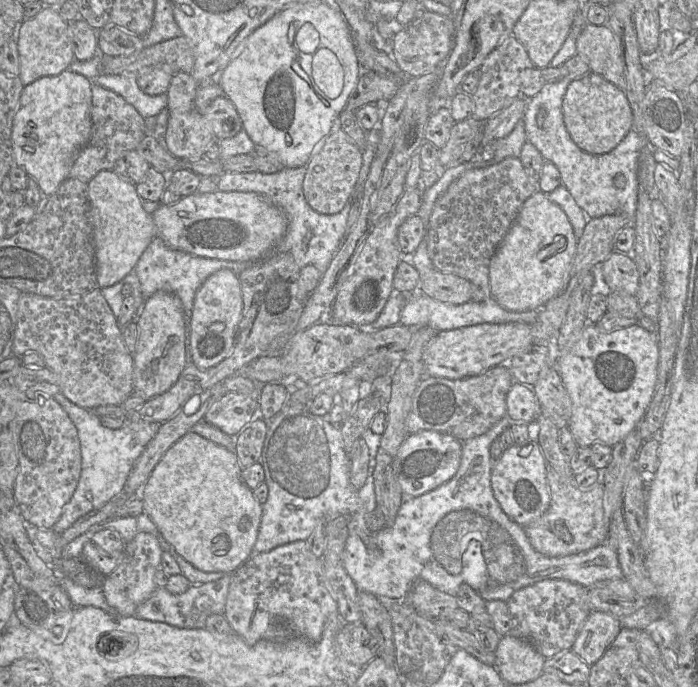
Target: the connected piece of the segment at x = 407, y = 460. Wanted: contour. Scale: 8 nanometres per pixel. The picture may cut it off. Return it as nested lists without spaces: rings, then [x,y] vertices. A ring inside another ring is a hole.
[[[423,430],[408,435],[394,460],[394,470],[406,497],[417,497],[448,482],[457,473],[462,455],[462,441],[438,431]]]

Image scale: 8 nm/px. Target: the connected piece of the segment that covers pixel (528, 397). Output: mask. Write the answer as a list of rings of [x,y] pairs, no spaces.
[[[514,382],[506,396],[507,416],[518,423],[531,423],[538,419],[540,406],[533,385]]]

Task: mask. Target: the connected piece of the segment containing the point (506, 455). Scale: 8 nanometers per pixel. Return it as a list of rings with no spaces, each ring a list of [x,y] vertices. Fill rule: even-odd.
[[[529,439],[506,448],[501,458],[493,463],[491,486],[502,510],[519,525],[525,527],[541,517],[550,506],[551,496],[547,482],[547,462],[539,444]]]

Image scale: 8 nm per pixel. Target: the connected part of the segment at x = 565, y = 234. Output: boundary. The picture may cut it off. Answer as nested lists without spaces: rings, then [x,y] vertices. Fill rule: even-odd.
[[[536,191],[521,206],[489,263],[491,297],[512,312],[539,310],[561,289],[573,263],[578,239],[565,212]]]

